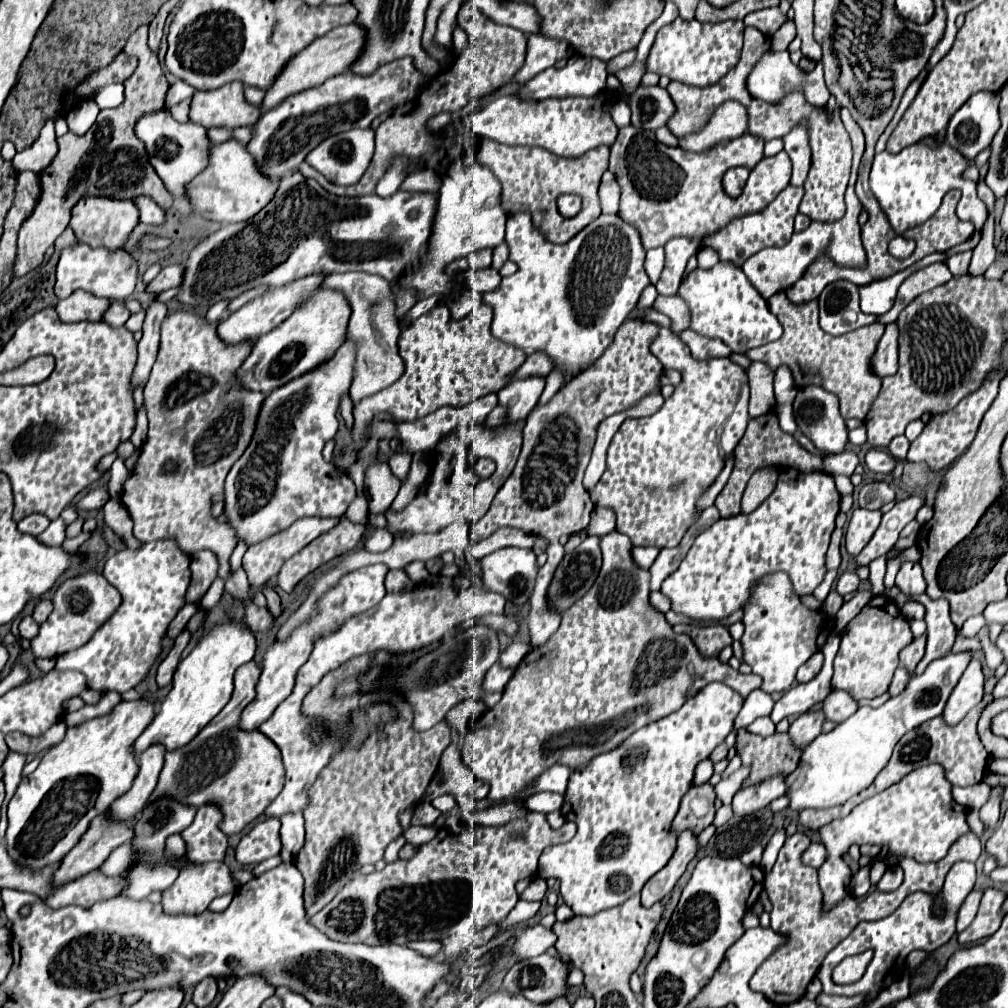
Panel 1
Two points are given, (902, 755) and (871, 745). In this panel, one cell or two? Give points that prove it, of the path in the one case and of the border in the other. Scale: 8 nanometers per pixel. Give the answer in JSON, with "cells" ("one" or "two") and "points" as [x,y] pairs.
{"cells":"two","points":[[823,809],[840,806],[847,800],[850,800],[855,794],[868,788],[879,775],[879,772],[889,763],[897,742],[907,732],[942,715]]}

